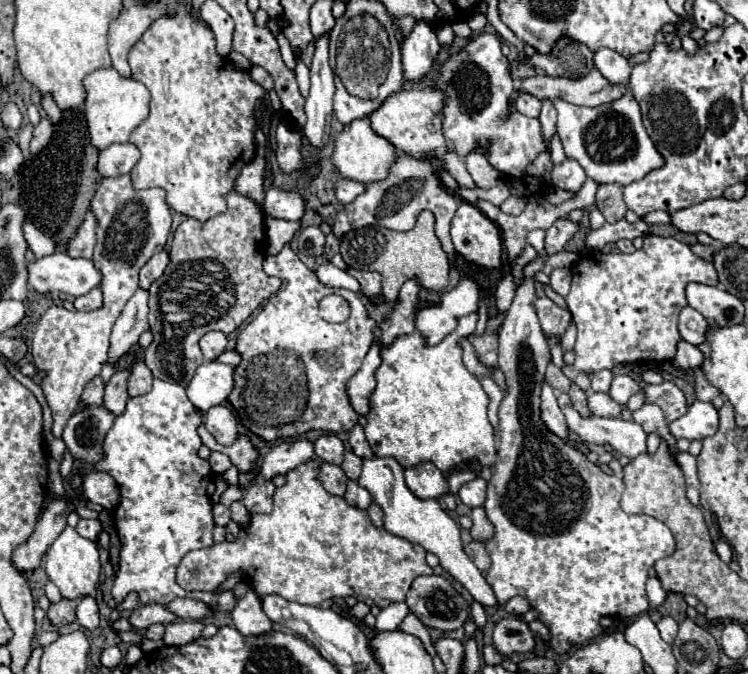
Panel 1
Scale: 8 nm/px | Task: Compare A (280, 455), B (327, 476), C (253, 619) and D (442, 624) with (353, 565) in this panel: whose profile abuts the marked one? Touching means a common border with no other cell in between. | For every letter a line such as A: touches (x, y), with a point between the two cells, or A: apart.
A: touches (299, 464)
B: touches (323, 486)
C: touches (256, 593)
D: touches (412, 581)

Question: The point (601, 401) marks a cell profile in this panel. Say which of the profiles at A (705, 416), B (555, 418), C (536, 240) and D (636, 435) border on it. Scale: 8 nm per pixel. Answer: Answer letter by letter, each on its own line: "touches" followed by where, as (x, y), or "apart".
A: apart
B: apart
C: apart
D: touches (604, 417)

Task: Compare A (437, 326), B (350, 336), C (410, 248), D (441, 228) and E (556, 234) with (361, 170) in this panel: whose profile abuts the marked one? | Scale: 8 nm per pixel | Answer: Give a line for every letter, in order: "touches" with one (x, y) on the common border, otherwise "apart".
A: apart
B: apart
C: apart
D: touches (388, 173)
E: apart

